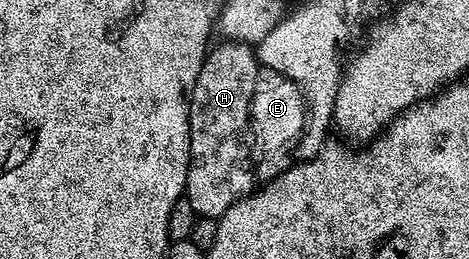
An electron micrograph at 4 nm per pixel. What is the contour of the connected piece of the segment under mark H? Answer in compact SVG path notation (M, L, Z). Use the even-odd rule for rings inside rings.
M225 42L220 48L212 47L203 59L201 74L191 95L189 114L189 134L191 135L191 157L187 171L187 190L185 197L195 211L196 217L224 216L238 200L242 200L256 187L257 176L252 164L252 119L251 100L254 97L254 83L257 82L261 67L257 52L247 42Z

